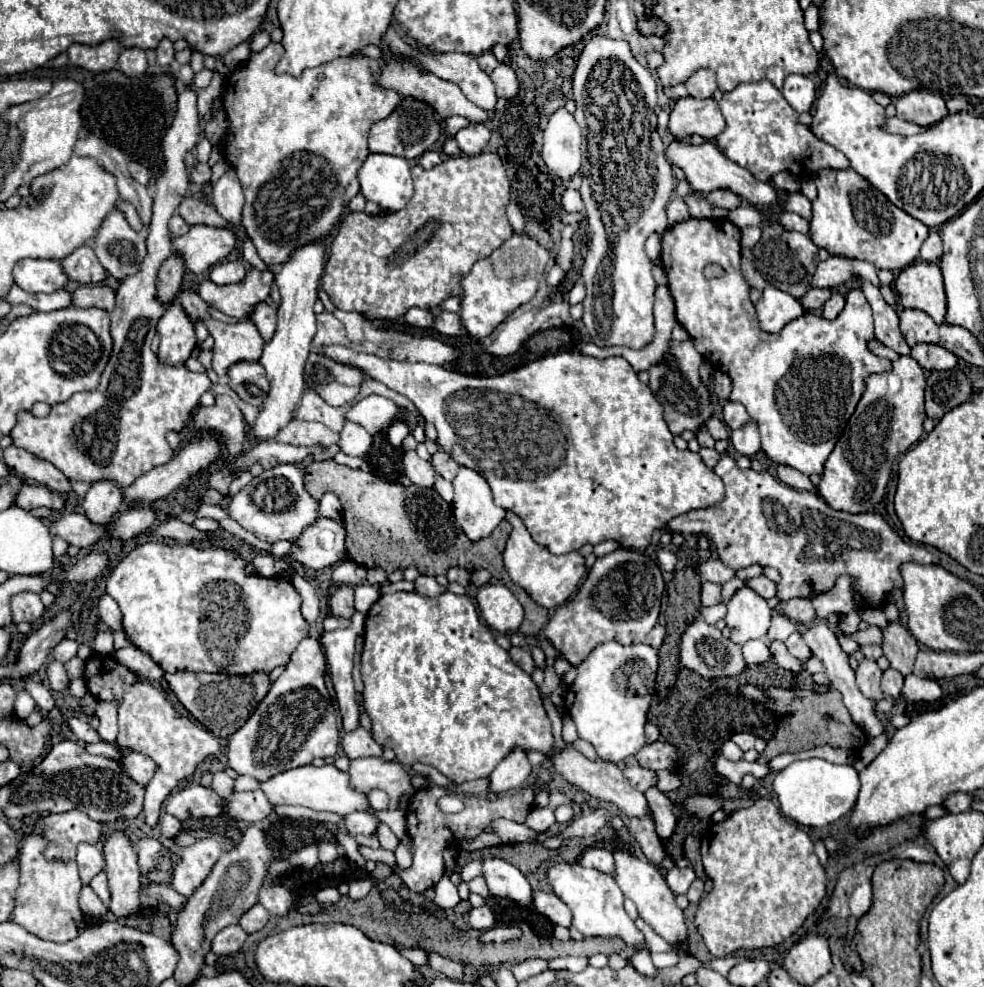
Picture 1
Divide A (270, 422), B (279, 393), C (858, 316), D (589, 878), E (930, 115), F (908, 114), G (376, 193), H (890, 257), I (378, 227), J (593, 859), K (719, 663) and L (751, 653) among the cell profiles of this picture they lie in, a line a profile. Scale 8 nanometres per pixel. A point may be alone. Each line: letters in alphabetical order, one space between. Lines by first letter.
A B
C
D
E F
G
H
I
J
K
L

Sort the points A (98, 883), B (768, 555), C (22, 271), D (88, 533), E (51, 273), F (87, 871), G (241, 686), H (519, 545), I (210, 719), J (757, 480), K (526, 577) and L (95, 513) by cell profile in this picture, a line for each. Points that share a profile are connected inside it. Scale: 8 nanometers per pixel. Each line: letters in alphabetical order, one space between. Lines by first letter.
A
B J
C E
D
F
G I
H K
L

